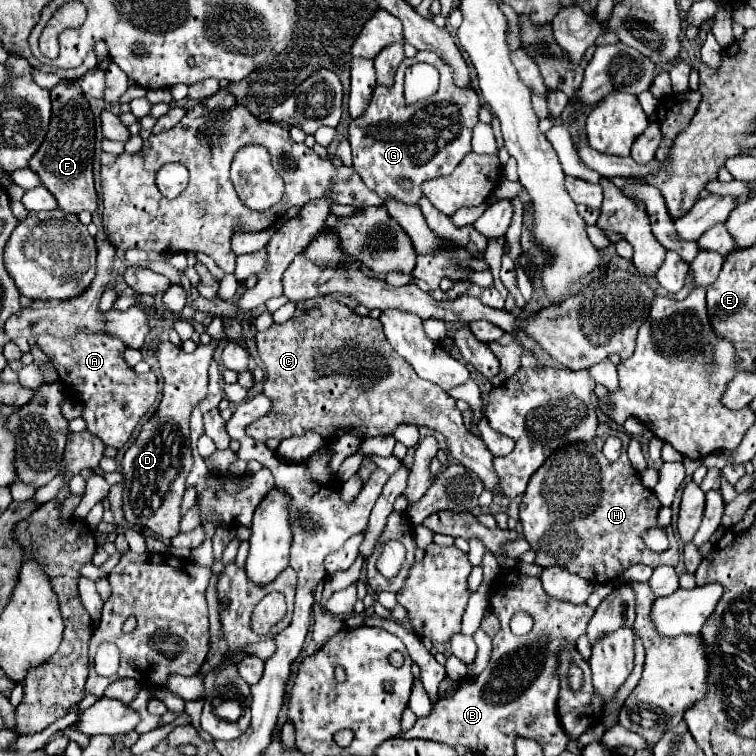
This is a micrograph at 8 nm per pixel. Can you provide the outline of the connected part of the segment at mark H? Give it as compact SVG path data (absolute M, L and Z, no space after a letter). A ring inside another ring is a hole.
M598 424L592 442L572 442L556 450L532 474L520 502L520 522L530 548L536 552L536 564L542 568L566 568L592 584L612 582L634 564L648 564L652 568L678 564L680 554L672 526L664 528L670 540L666 552L652 552L642 542L642 532L656 526L660 500L642 486L640 474L632 468L626 454L628 442L630 436L626 432ZM608 436L622 440L622 452L616 462L610 462L602 452Z

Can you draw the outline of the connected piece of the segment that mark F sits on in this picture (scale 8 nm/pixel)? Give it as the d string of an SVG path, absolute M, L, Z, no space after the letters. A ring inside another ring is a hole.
M62 80L50 90L52 96L52 120L44 144L30 160L30 170L34 170L42 184L54 194L58 206L64 212L80 214L82 210L94 212L98 208L98 196L92 178L92 156L94 156L94 116L90 112L88 100L80 90L76 80Z

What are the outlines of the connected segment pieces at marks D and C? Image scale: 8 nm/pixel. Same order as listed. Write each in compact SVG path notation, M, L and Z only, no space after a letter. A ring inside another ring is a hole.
M224 316L222 336L212 336L210 344L200 344L192 354L186 354L180 346L172 342L156 342L156 358L160 362L160 372L164 378L162 400L152 418L146 424L142 424L138 438L132 442L132 446L126 450L122 458L122 470L126 478L122 492L122 510L124 518L132 526L150 528L164 540L172 540L180 534L180 502L186 488L184 482L192 470L188 418L192 408L208 394L208 366L214 356L214 350L226 338L226 320L230 318L232 316Z
M318 296L300 302L296 314L288 322L272 324L266 332L258 332L256 340L258 340L258 354L266 366L264 394L272 400L272 412L262 420L248 424L246 426L248 436L266 442L268 438L284 440L314 430L320 432L320 436L326 440L336 440L336 430L338 430L340 434L348 432L358 436L360 440L366 440L372 436L390 436L398 424L410 422L444 434L450 454L466 468L470 468L474 474L478 474L486 490L500 496L504 494L500 488L500 478L496 476L492 466L494 456L480 438L472 436L466 430L462 414L456 408L456 400L450 398L440 386L428 380L420 380L416 372L412 372L412 366L402 356L398 356L394 348L388 344L382 332L382 324L378 320L372 320L370 316L360 318L348 306L334 302L330 296L322 298Z

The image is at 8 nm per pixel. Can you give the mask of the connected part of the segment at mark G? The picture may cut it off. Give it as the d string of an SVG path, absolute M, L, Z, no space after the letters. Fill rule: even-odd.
M418 52L414 58L404 58L402 64L398 66L394 86L390 86L390 88L376 86L372 104L368 106L366 114L360 116L360 120L354 120L350 124L350 144L352 144L352 158L354 158L356 172L360 174L360 178L364 180L364 184L370 190L378 192L380 198L386 200L386 198L394 196L406 204L416 204L422 196L422 190L420 190L422 182L450 174L462 162L462 158L472 150L470 148L470 132L478 124L478 108L480 108L478 94L472 88L456 88L454 80L452 80L452 70L434 52ZM416 62L432 64L440 72L440 88L432 98L426 98L424 104L408 106L404 100L404 72L406 72L406 68L410 68ZM400 178L410 180L412 188L404 190L398 184Z

